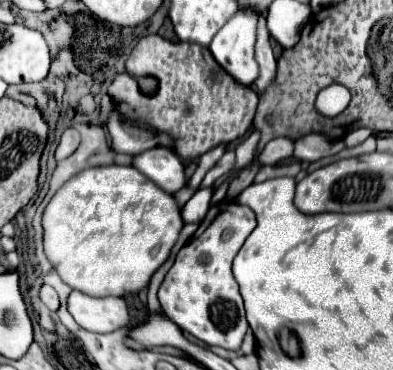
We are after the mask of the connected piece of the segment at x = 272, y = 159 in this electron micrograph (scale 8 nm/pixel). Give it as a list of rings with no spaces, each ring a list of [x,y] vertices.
[[[287,137],[273,139],[265,145],[265,149],[259,153],[257,161],[261,165],[277,165],[281,161],[287,161],[293,157],[293,141]]]

